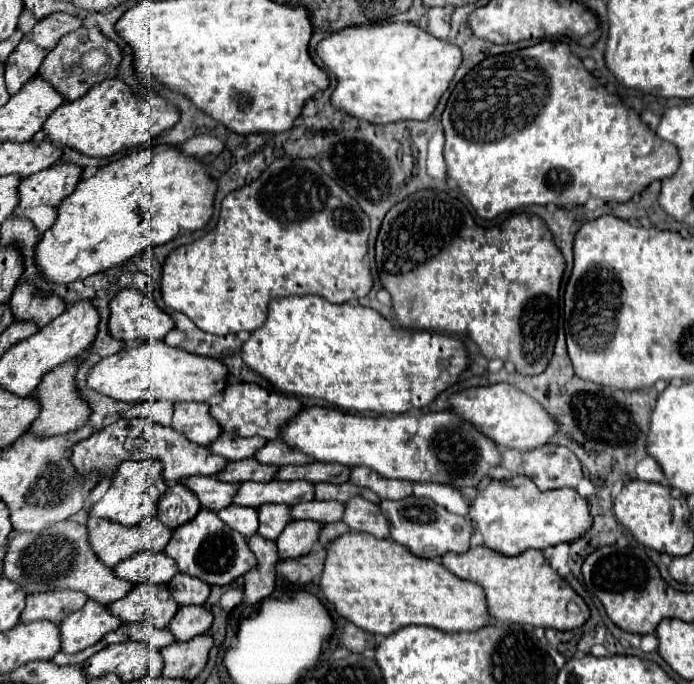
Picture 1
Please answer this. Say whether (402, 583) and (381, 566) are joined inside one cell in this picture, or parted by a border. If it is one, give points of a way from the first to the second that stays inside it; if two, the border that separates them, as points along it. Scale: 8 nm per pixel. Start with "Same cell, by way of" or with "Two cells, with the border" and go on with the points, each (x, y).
Same cell, by way of (388, 578)

